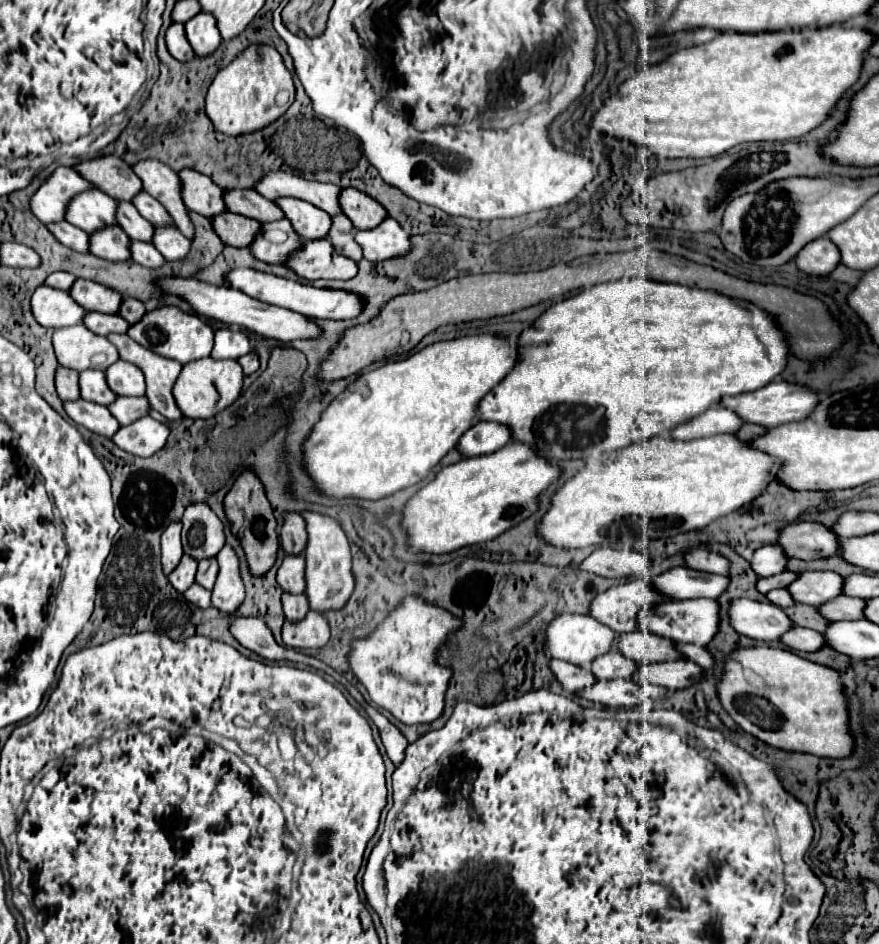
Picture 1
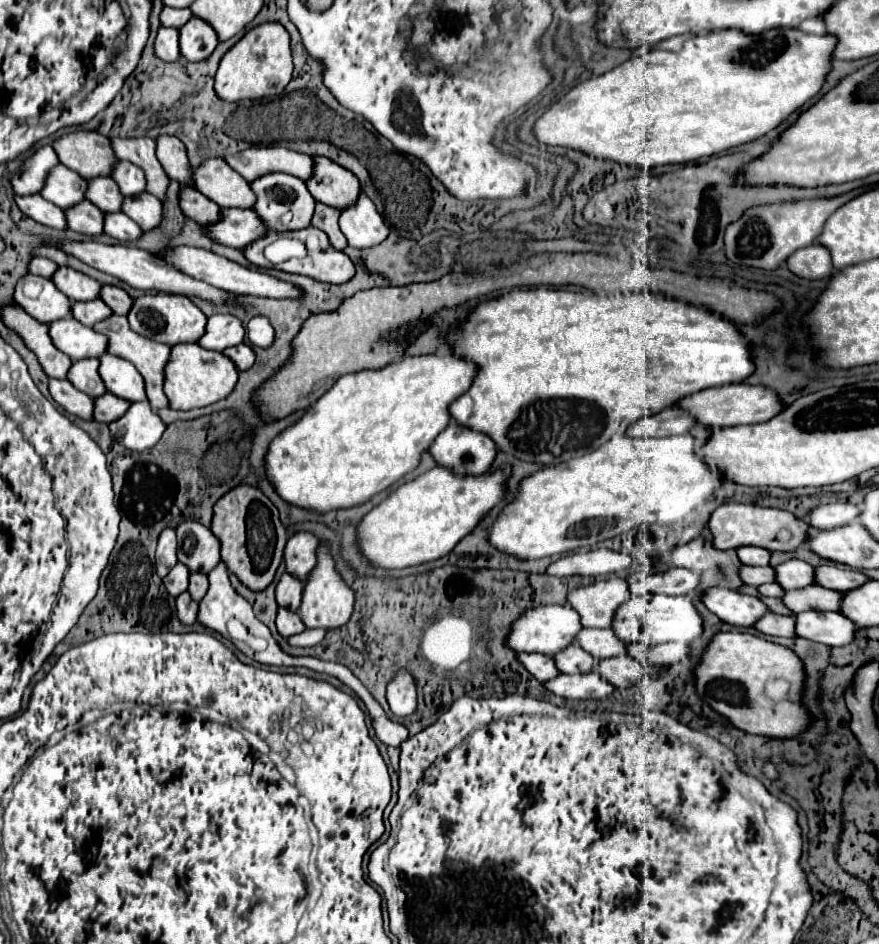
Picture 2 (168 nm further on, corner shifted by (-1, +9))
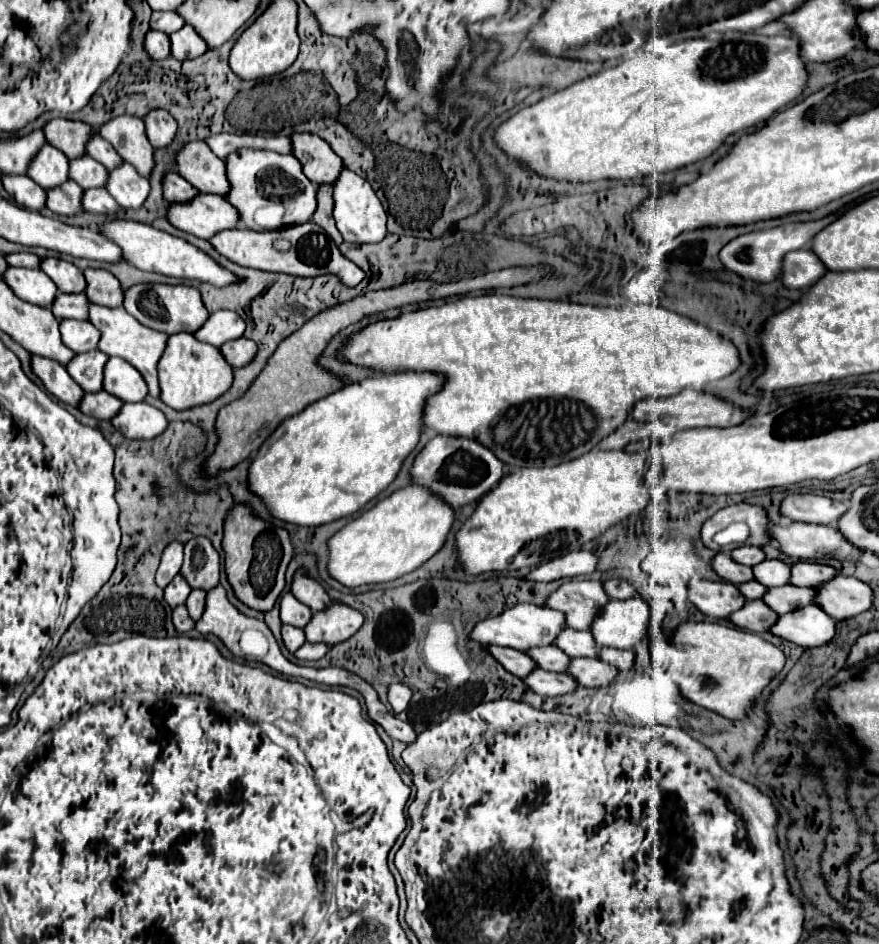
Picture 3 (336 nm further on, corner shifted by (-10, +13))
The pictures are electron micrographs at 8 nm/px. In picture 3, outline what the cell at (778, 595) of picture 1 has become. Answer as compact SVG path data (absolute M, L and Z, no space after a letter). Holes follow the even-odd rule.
M749 581L749 583L739 585L739 591L741 591L747 599L761 599L769 589L767 589L765 585L761 585L759 581Z

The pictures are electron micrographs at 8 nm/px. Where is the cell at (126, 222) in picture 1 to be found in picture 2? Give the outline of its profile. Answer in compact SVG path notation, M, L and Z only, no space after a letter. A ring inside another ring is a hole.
M94 177L94 179L86 179L88 187L86 187L86 197L88 201L92 201L98 209L106 211L106 213L114 213L120 211L120 189L116 189L116 181L112 181L112 177Z

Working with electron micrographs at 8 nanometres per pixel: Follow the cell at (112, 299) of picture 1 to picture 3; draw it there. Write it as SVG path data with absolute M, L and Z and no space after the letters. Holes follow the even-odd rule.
M43 259L41 271L45 271L61 293L83 293L85 291L85 277L83 271L77 269L73 263L63 259Z

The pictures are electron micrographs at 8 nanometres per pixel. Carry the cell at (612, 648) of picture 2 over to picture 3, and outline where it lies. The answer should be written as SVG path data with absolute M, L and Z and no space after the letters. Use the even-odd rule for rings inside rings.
M569 627L559 633L555 645L561 647L569 657L597 657L601 651L601 647L597 645L597 641L593 641L593 635L589 631L577 631Z

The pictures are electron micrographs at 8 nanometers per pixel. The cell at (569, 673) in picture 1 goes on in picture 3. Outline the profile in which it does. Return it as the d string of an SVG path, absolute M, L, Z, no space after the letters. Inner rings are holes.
M491 645L489 647L489 653L513 675L525 679L533 669L537 669L537 663L525 655L523 651L517 651L517 649L509 649L509 647L497 647L497 645Z

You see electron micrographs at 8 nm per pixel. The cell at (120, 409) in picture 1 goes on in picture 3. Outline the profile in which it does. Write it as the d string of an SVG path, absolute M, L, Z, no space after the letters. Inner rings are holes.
M99 391L99 393L85 393L79 409L85 415L91 415L95 419L107 419L107 421L111 421L119 413L121 405L123 403L119 399L111 397L105 391Z

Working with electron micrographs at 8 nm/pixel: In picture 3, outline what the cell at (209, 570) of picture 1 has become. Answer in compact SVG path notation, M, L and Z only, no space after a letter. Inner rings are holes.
M195 589L195 591L191 591L189 599L185 601L185 605L187 605L187 609L189 609L189 615L191 615L195 621L197 621L197 619L201 617L201 613L203 613L205 597L207 597L207 593L201 593L201 589Z

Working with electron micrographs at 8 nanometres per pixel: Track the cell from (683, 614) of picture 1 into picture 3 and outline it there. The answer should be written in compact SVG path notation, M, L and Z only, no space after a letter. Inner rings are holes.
M643 597L611 601L595 617L591 633L603 647L633 649L649 631L651 609Z

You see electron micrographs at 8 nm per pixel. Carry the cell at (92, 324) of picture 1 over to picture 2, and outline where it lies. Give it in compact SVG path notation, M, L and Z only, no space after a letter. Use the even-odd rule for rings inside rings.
M100 299L74 301L72 307L70 307L70 313L76 321L80 321L82 325L88 325L88 327L92 327L96 321L102 321L104 317L112 315L112 311Z

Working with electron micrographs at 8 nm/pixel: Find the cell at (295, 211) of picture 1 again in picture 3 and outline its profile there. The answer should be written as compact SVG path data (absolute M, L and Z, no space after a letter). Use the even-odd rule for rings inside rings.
M241 149L231 153L227 159L227 175L231 181L231 193L227 199L237 207L241 221L249 229L263 229L255 223L255 211L269 205L281 203L285 207L283 223L287 225L301 225L311 221L313 211L317 209L317 185L313 185L301 171L301 163L293 155L281 155L273 151L251 151Z

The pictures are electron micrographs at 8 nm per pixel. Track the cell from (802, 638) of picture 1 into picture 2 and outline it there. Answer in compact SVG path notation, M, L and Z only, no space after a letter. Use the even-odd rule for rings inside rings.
M766 613L754 623L754 629L764 633L764 635L776 635L776 637L794 637L792 633L792 621L794 617L788 615L776 615L776 613Z

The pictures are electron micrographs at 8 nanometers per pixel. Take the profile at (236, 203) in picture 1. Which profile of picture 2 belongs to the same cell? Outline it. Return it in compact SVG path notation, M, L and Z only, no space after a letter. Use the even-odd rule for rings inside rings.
M216 157L204 159L200 167L192 171L192 181L196 189L218 207L250 209L254 201L252 189L248 189L244 177L236 175L234 169L228 169L228 165Z

